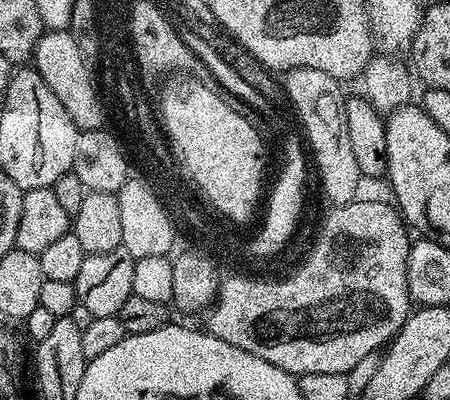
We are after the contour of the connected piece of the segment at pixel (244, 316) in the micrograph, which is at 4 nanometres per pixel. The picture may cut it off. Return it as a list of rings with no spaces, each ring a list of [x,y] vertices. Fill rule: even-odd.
[[[354,200],[345,206],[333,206],[330,214],[326,216],[321,231],[317,234],[317,243],[313,251],[305,258],[305,263],[298,268],[294,274],[286,278],[277,278],[274,282],[268,282],[265,278],[229,278],[220,283],[217,288],[217,296],[213,299],[204,315],[204,329],[213,334],[219,340],[227,340],[227,344],[235,344],[235,348],[243,348],[243,352],[251,352],[259,356],[259,360],[267,360],[275,364],[275,368],[283,368],[283,372],[294,376],[303,374],[318,374],[319,372],[331,372],[332,374],[346,375],[354,368],[359,360],[368,353],[378,352],[386,344],[392,342],[394,336],[403,328],[411,313],[411,299],[409,296],[409,285],[407,284],[407,260],[409,259],[409,248],[411,238],[405,235],[406,223],[400,213],[392,205],[385,202],[361,202]]]

